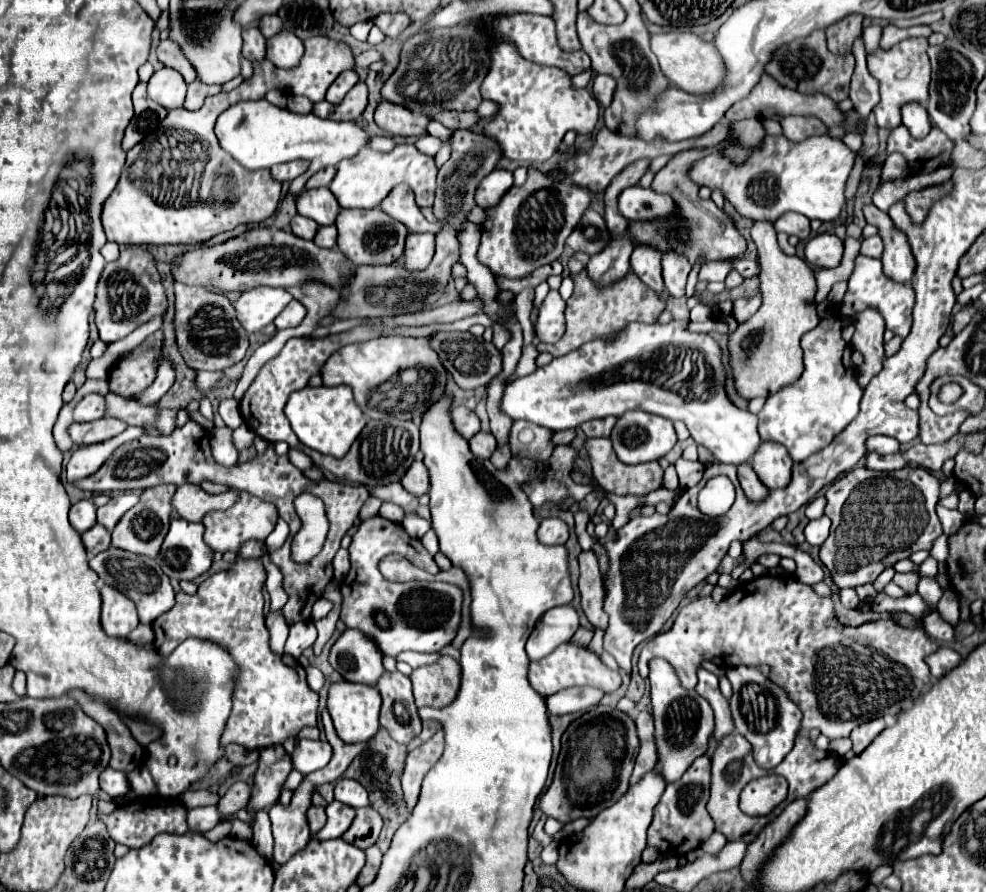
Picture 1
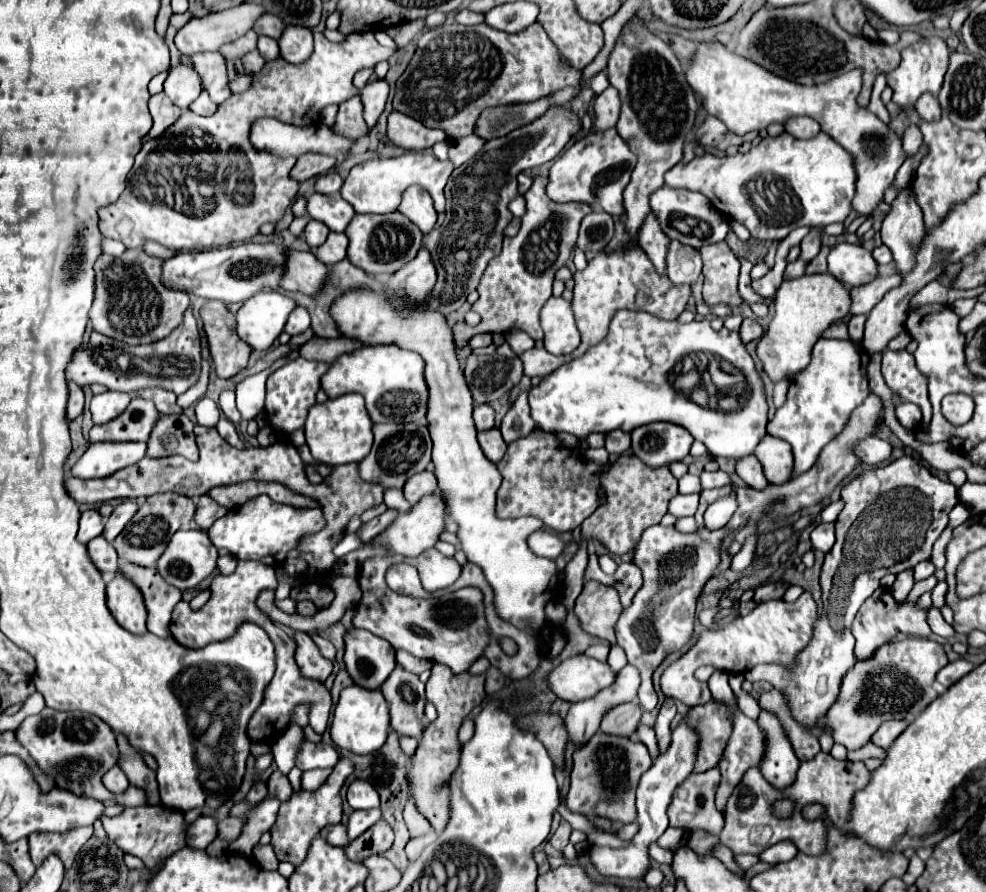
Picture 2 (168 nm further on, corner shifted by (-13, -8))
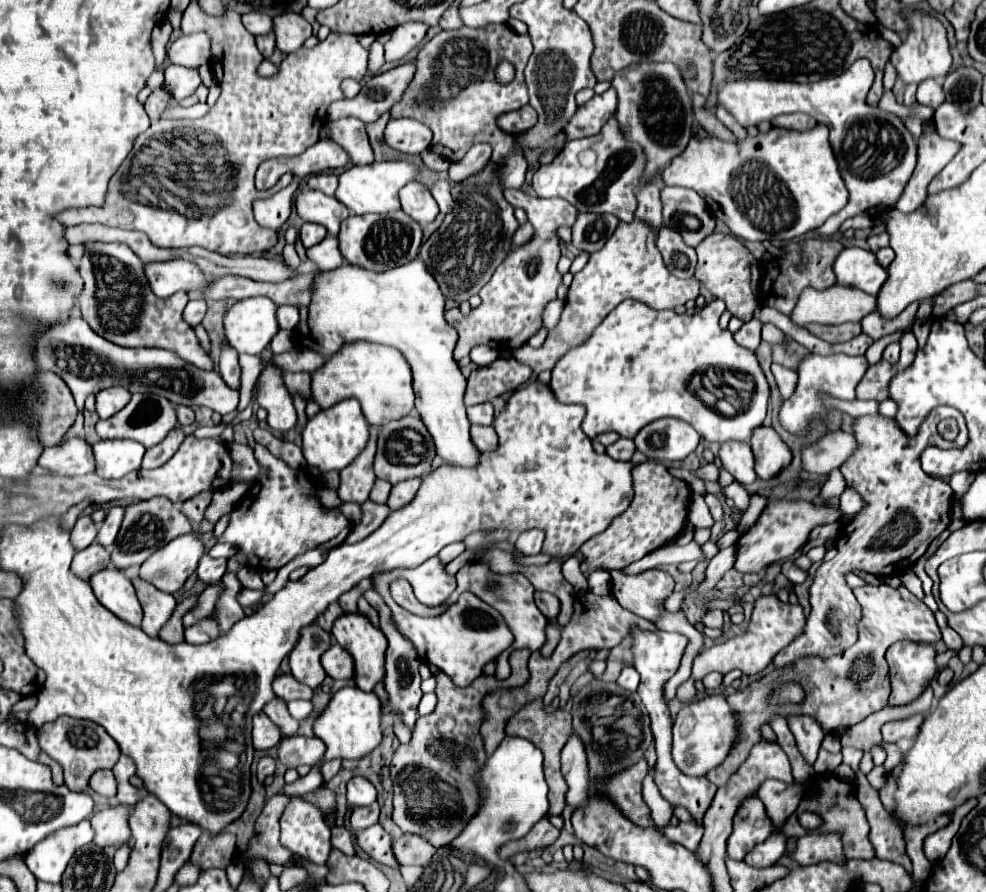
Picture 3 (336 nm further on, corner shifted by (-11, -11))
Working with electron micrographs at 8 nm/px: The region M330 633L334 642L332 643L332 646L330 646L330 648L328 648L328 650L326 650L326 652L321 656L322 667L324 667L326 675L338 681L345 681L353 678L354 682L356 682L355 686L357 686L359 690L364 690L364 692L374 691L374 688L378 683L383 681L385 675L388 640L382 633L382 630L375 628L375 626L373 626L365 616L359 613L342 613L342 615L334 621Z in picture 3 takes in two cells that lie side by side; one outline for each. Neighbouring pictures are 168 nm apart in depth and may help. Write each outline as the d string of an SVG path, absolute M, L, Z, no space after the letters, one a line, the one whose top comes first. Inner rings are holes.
M347 613L337 618L331 628L334 642L342 646L354 661L353 679L355 686L364 692L372 692L385 675L386 650L388 640L382 630L375 628L365 616L359 613Z
M335 642L322 654L321 663L326 675L334 680L345 681L353 678L354 661L350 654Z

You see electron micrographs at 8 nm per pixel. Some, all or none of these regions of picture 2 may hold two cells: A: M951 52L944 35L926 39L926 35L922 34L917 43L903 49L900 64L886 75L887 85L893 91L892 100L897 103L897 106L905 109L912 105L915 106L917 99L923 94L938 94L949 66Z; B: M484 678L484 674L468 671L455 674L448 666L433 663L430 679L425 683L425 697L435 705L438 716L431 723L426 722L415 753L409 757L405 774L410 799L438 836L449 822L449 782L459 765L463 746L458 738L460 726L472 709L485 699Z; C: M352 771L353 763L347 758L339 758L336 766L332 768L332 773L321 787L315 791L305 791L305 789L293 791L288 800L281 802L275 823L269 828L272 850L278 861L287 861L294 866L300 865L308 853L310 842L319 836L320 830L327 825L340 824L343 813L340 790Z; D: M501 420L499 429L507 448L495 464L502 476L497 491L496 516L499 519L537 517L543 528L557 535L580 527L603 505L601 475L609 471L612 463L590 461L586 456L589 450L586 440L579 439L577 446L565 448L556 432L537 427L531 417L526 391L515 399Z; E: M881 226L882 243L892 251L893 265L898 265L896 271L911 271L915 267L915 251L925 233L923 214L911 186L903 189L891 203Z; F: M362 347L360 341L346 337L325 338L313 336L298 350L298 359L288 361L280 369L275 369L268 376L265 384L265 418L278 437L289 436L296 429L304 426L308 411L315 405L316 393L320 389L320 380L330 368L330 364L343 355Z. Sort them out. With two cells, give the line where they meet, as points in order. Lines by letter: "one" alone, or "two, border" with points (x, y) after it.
A: one
B: one
C: one
D: two, border (536, 425), (528, 434), (519, 436), (507, 444)
E: one
F: two, border (300, 357), (315, 360), (329, 364)

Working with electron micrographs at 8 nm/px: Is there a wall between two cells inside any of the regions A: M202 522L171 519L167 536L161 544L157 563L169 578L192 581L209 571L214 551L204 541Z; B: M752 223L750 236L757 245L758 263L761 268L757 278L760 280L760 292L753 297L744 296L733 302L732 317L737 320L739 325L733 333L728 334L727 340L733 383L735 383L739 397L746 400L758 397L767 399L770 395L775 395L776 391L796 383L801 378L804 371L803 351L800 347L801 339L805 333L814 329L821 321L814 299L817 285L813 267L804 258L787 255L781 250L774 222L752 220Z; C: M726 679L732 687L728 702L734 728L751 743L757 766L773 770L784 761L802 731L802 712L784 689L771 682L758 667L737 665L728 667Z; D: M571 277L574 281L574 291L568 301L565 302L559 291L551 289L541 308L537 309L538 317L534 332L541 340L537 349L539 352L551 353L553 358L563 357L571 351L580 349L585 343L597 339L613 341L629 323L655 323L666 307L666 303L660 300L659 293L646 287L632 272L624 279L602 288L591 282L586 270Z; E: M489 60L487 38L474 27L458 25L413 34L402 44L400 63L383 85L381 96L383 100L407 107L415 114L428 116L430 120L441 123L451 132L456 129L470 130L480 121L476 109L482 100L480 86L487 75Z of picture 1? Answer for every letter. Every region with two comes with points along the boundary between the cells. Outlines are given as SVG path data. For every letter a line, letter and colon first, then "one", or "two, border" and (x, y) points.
A: one
B: two, border (761, 292), (761, 303), (758, 308), (749, 318), (738, 323)
C: one
D: two, border (566, 302), (563, 311), (564, 332), (554, 343), (541, 342)
E: two, border (475, 111), (441, 109), (428, 116)

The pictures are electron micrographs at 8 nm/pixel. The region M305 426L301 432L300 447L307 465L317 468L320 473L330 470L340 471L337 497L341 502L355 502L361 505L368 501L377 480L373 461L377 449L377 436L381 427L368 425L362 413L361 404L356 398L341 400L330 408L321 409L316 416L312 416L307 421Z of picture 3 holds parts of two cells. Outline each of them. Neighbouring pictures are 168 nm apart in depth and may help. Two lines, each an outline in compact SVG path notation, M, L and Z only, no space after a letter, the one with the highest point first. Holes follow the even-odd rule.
M356 398L341 400L330 408L321 409L316 416L307 421L301 432L300 445L306 463L315 467L320 473L330 470L341 471L350 465L362 450L366 449L370 439L370 427L361 410L361 404Z
M370 427L370 439L366 449L358 454L357 458L346 468L340 471L340 484L337 497L343 503L355 502L358 505L370 499L370 492L376 482L373 469L375 451L377 449L377 436L381 427Z

